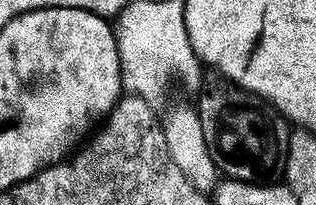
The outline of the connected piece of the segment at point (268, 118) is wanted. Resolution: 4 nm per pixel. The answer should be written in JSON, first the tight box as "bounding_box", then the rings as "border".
{"bounding_box":[203,90,291,186],"border":[[[225,90],[221,92],[221,104],[217,104],[217,108],[213,110],[213,112],[217,112],[217,116],[211,120],[211,122],[215,122],[215,124],[211,124],[211,126],[203,126],[203,135],[207,142],[207,150],[210,151],[211,158],[214,160],[214,166],[216,166],[218,173],[222,177],[238,180],[239,182],[243,182],[246,184],[263,184],[266,186],[276,185],[278,182],[284,181],[285,179],[285,171],[287,170],[287,150],[289,149],[289,134],[291,131],[290,125],[287,123],[284,116],[281,115],[280,112],[277,111],[276,108],[273,107],[272,104],[267,106],[263,106],[263,99],[261,99],[261,106],[257,106],[257,110],[253,110],[253,104],[243,104],[241,102],[241,96],[237,94],[237,98],[235,98],[235,102],[233,104],[229,104],[229,94],[227,94],[227,98],[225,98]]]}

